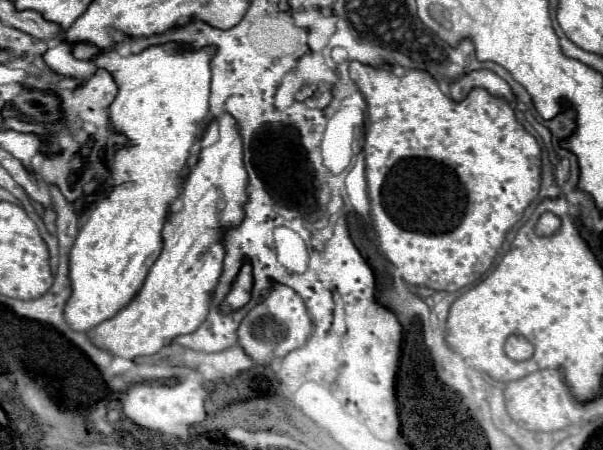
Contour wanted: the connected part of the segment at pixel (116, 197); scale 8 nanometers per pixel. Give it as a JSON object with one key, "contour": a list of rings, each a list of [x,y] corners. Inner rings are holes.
{"contour":[[[79,41],[71,45],[71,53],[73,57],[81,59],[81,61],[93,61],[97,67],[105,67],[107,71],[113,73],[117,85],[119,85],[119,93],[109,109],[111,113],[111,121],[115,125],[115,129],[123,131],[129,137],[129,145],[125,149],[121,149],[113,161],[113,183],[115,189],[93,209],[93,213],[89,215],[87,223],[79,229],[79,235],[71,247],[69,253],[69,281],[71,281],[71,297],[65,303],[65,321],[69,323],[71,329],[77,329],[81,333],[97,327],[101,321],[107,321],[109,317],[113,317],[113,313],[117,313],[117,309],[123,309],[125,305],[129,305],[129,301],[133,299],[133,293],[137,293],[137,289],[141,289],[141,281],[145,281],[145,273],[149,273],[149,265],[153,265],[153,261],[159,257],[161,253],[161,229],[165,223],[165,215],[167,209],[173,205],[173,201],[179,197],[179,185],[181,185],[181,173],[183,173],[183,165],[187,159],[187,151],[193,143],[193,139],[197,137],[197,123],[203,121],[207,117],[207,99],[209,99],[209,81],[211,81],[211,71],[209,71],[209,61],[213,55],[213,47],[205,47],[201,51],[185,51],[179,53],[175,45],[163,45],[163,47],[149,47],[145,51],[141,51],[139,55],[129,55],[129,57],[119,57],[119,53],[115,49],[97,49],[97,45],[87,43],[87,41]]]}

